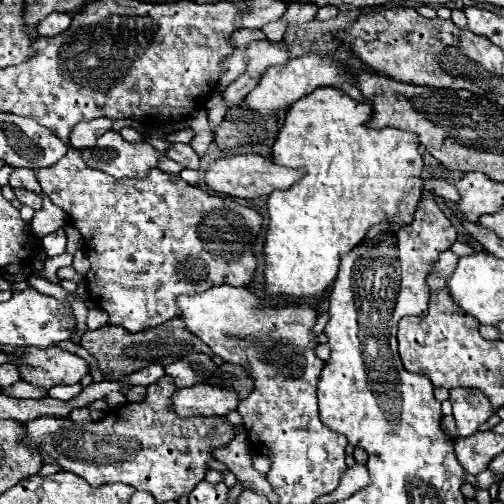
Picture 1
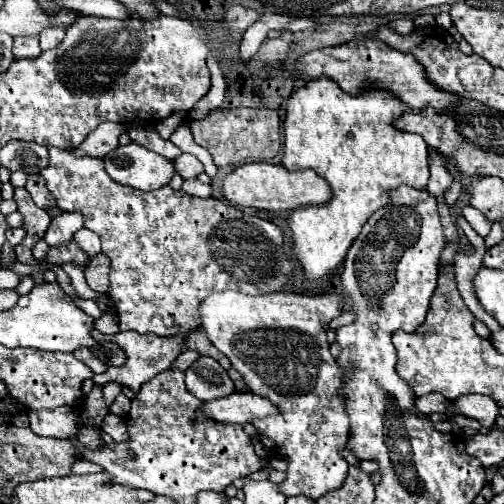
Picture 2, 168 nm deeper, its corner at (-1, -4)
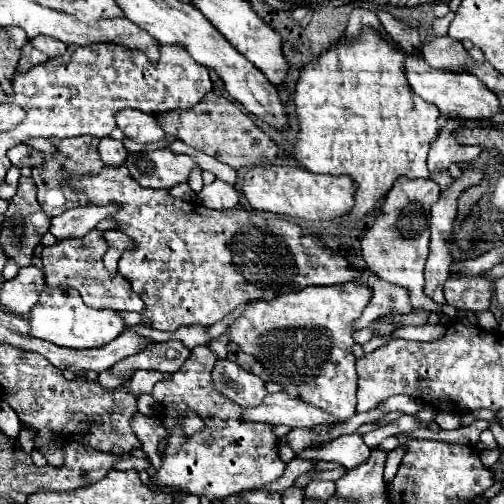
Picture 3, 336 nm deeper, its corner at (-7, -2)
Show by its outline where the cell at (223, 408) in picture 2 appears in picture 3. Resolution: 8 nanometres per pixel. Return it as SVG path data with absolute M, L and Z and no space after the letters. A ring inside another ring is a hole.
M283 392L265 396L265 400L259 406L243 408L241 418L247 422L265 422L271 426L285 424L289 428L311 428L315 424L335 422L331 414L311 404L303 404L303 400L291 398Z

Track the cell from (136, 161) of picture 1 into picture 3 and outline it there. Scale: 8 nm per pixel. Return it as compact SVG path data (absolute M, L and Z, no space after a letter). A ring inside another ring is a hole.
M167 148L151 150L151 152L135 152L127 154L125 166L131 176L143 188L173 188L179 182L187 182L189 170L197 164L191 156L173 154Z

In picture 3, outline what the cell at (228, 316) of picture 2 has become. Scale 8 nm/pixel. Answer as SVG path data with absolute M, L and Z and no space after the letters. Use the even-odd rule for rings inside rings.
M361 282L309 286L273 300L247 302L243 314L225 334L243 352L255 356L285 394L297 396L337 418L335 424L313 426L311 432L329 440L329 430L347 422L357 408L357 370L351 354L351 322L357 320L371 298L371 288Z

